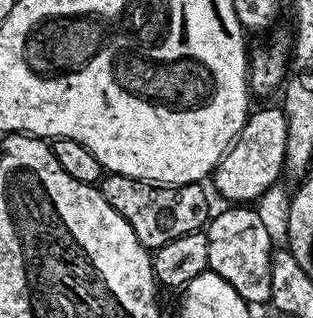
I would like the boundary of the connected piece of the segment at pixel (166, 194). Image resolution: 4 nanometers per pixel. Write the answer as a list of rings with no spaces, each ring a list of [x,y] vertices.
[[[108,173],[103,176],[99,188],[102,197],[106,197],[113,209],[128,222],[130,229],[134,229],[141,245],[149,249],[161,247],[178,237],[186,237],[207,228],[210,222],[208,195],[200,183],[165,185]]]

